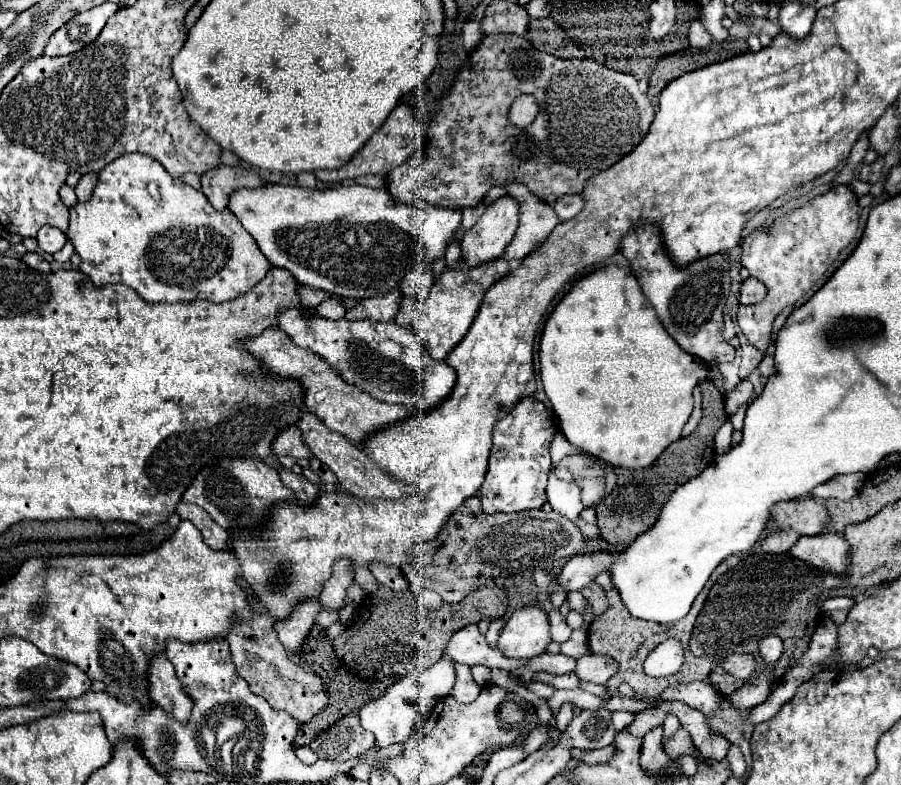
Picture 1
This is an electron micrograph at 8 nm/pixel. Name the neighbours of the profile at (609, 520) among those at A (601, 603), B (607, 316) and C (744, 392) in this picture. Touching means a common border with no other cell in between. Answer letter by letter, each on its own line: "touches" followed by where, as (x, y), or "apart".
A: apart
B: touches (649, 465)
C: touches (724, 406)

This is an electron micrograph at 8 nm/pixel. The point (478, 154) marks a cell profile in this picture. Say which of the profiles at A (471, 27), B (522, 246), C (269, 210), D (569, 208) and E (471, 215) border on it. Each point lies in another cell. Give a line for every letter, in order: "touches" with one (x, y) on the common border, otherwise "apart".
A: touches (478, 44)
B: touches (529, 191)
C: touches (420, 199)
D: touches (565, 195)
E: touches (473, 205)

